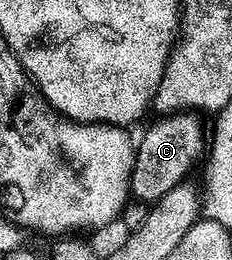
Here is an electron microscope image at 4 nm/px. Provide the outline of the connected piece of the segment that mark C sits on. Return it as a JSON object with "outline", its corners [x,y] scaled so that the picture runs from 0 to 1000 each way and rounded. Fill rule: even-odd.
{"outline":[[[845,431],[711,435],[595,531],[560,735],[573,765],[642,785],[677,777],[733,738],[733,723],[780,712],[806,688],[793,681],[823,662],[845,619],[866,619],[888,577],[888,485],[862,473],[858,450],[866,442]]]}

